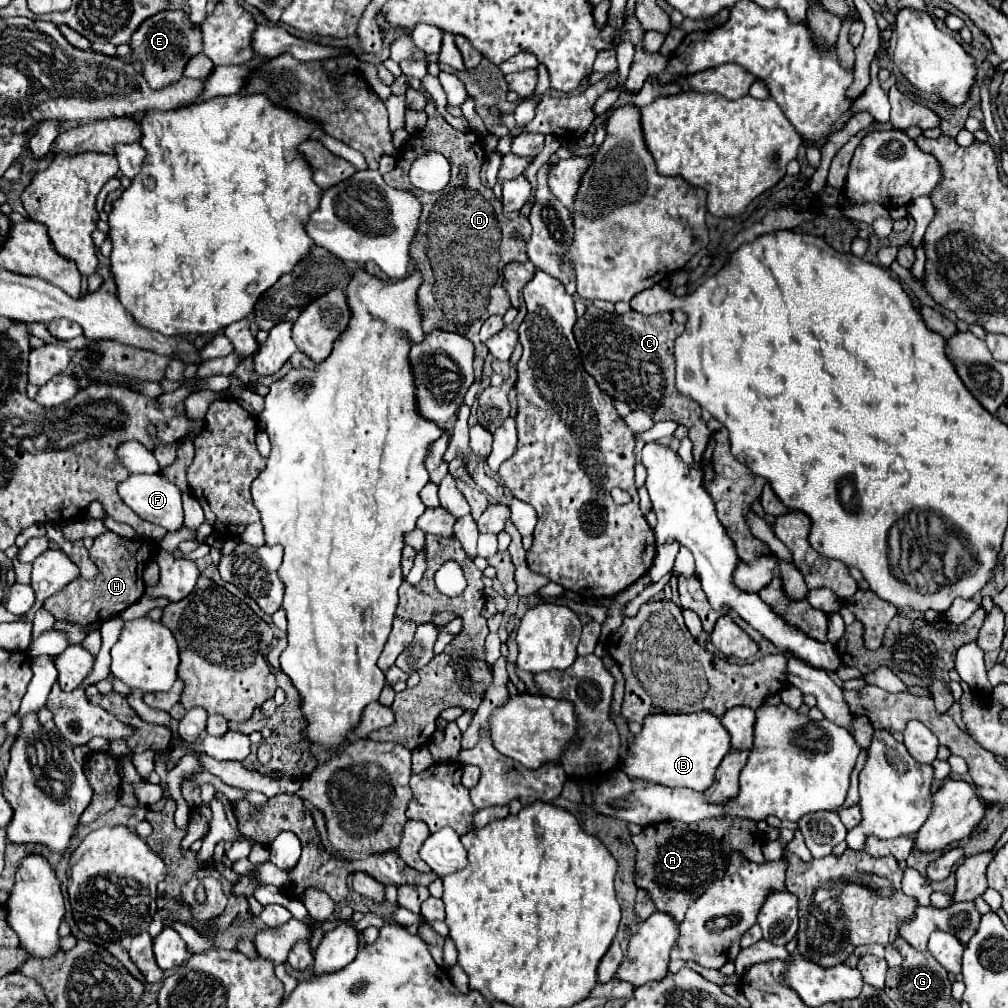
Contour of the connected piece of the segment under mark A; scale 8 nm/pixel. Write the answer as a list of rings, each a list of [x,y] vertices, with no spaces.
[[[724,817],[690,825],[666,821],[644,827],[640,835],[632,837],[632,843],[636,847],[636,887],[648,893],[656,911],[672,915],[676,923],[682,923],[688,905],[724,875],[732,853],[742,853],[744,859],[758,865],[764,863],[760,849],[764,845],[764,833],[750,819]]]

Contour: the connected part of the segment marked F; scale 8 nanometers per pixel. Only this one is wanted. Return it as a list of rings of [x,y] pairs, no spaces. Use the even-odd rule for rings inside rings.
[[[130,475],[118,485],[118,493],[128,507],[144,521],[174,533],[184,525],[180,489],[164,475]]]

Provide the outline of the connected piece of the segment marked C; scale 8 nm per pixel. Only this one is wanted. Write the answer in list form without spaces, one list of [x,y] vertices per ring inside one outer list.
[[[588,305],[586,313],[578,317],[574,325],[574,337],[582,353],[584,369],[596,379],[598,387],[612,399],[650,413],[654,421],[672,419],[686,425],[690,429],[690,441],[694,443],[694,461],[700,463],[710,431],[700,417],[700,405],[682,397],[674,385],[674,341],[682,331],[684,325],[676,323],[670,313],[640,315],[628,311],[616,315],[604,313],[594,305]]]

